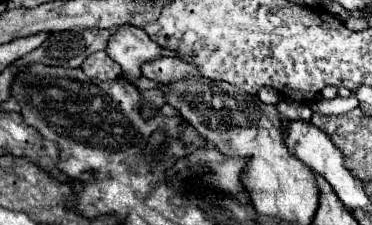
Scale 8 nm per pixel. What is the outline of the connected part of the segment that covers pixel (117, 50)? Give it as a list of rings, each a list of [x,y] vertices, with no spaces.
[[[124,25],[120,27],[106,45],[106,53],[120,65],[123,78],[129,83],[134,83],[140,78],[140,65],[150,59],[160,57],[160,45],[156,45],[140,27]]]

